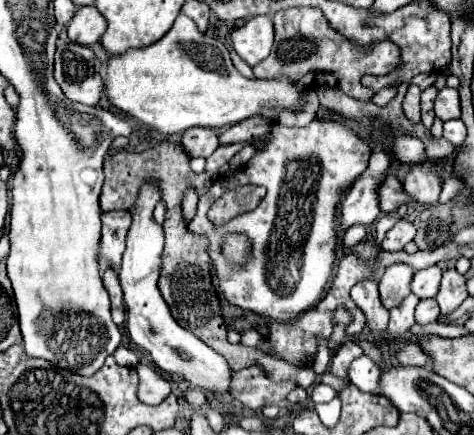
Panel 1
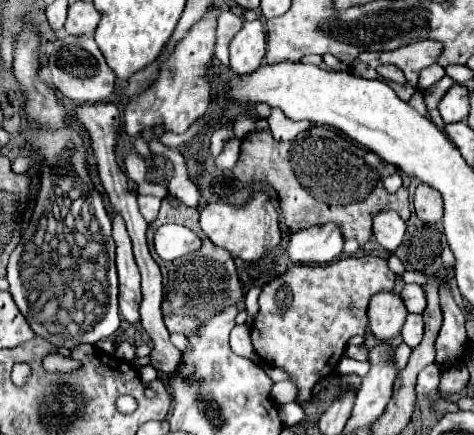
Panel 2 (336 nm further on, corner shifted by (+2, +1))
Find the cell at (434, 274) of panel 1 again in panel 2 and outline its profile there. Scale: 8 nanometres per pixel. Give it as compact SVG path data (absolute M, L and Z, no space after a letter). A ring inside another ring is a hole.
M406 284L400 296L402 296L408 312L416 312L416 314L424 312L424 308L426 308L426 294L424 294L422 286L418 286L418 284Z

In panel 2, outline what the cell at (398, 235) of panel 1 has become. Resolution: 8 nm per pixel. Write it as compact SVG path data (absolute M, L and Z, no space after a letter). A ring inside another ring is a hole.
M394 210L380 212L374 216L372 232L382 248L386 248L388 252L394 252L402 244L402 238L406 232L406 222Z

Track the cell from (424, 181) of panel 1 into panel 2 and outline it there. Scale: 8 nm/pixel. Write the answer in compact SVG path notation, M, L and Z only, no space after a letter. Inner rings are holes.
M418 184L414 194L414 208L422 222L438 222L442 218L442 196L434 188Z

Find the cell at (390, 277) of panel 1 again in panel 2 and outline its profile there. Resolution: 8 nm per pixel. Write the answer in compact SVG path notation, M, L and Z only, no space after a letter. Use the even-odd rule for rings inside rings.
M378 292L378 296L372 296L368 304L368 320L372 334L382 342L394 340L402 330L406 314L406 306L396 292Z

